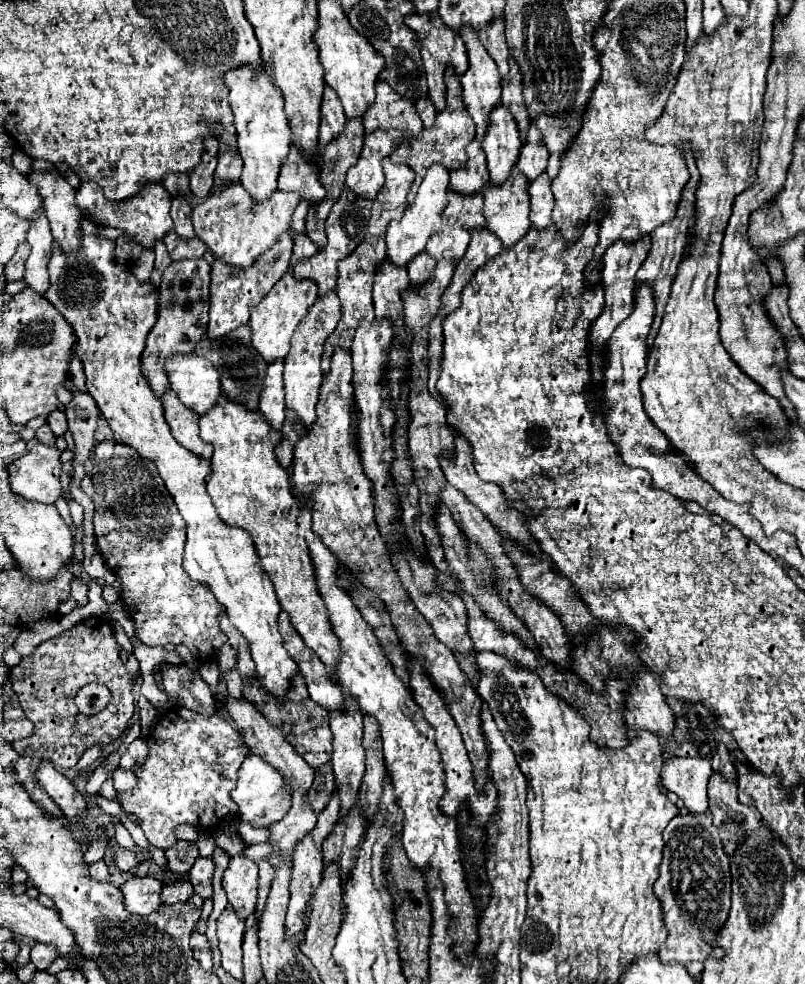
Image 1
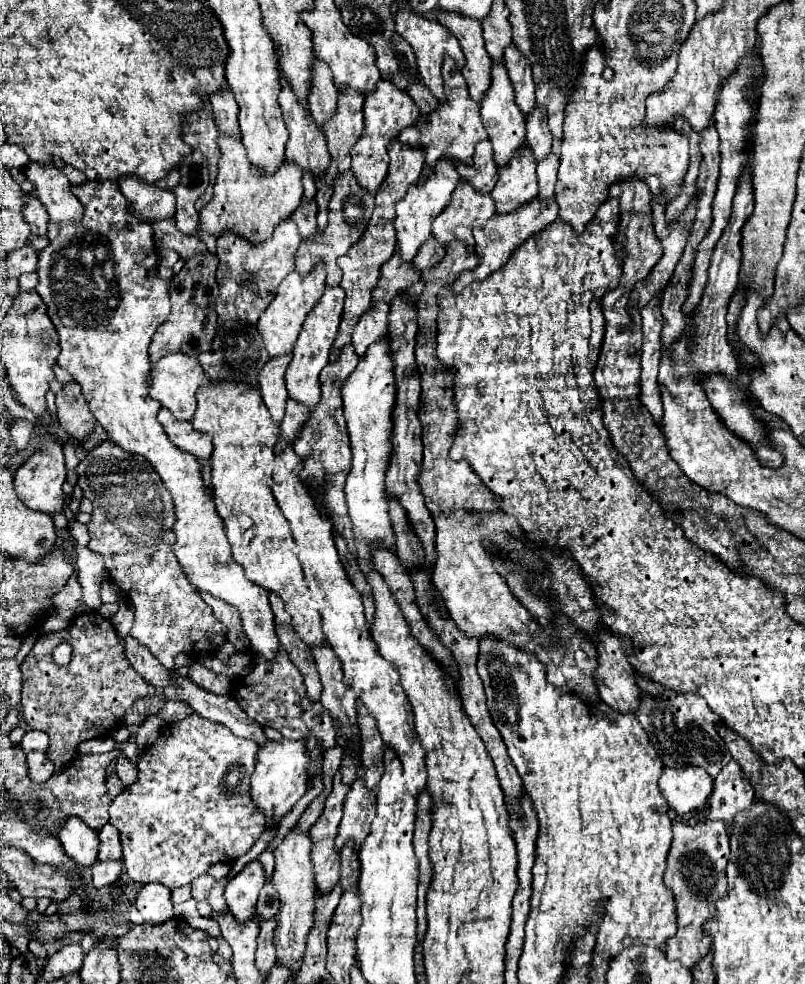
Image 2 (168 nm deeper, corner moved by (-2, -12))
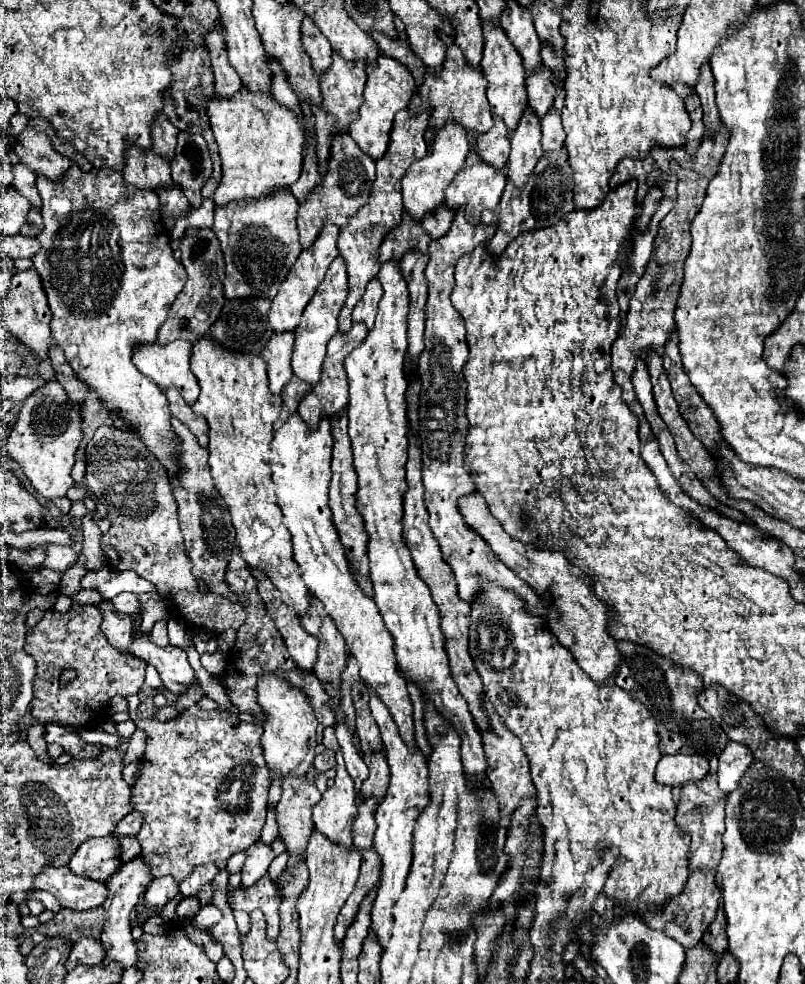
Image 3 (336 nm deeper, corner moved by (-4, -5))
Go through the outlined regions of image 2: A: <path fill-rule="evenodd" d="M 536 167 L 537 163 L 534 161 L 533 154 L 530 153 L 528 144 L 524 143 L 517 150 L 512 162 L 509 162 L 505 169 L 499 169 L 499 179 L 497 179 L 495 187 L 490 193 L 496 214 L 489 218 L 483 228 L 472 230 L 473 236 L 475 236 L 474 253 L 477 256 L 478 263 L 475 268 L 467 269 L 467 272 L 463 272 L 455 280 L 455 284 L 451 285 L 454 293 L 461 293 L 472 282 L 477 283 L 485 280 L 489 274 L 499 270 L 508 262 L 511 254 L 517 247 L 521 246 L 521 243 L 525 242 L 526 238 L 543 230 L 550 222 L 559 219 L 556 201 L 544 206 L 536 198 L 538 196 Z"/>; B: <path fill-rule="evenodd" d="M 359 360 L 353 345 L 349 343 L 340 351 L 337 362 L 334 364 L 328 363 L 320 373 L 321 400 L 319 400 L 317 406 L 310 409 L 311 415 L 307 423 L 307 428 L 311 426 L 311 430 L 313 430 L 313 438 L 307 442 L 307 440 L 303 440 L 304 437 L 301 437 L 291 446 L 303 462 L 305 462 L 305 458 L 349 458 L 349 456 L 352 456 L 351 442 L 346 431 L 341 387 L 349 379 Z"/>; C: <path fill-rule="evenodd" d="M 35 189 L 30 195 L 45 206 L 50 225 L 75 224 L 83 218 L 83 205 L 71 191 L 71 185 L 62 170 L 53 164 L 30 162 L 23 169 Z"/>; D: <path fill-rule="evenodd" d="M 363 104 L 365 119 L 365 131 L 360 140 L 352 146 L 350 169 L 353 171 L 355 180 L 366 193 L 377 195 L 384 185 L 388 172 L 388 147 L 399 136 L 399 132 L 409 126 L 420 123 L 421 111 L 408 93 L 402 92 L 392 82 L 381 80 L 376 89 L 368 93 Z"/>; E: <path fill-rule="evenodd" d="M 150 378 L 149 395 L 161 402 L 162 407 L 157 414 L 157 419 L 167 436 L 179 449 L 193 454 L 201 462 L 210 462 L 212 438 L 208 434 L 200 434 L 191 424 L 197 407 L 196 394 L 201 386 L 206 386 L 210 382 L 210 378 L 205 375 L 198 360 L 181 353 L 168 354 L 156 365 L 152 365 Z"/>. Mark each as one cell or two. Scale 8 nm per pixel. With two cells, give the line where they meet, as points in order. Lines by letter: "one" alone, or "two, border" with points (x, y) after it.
A: two, border (535, 198), (514, 212), (496, 213)
B: one
C: one
D: one
E: two, border (162, 407), (166, 407), (177, 418), (190, 422)

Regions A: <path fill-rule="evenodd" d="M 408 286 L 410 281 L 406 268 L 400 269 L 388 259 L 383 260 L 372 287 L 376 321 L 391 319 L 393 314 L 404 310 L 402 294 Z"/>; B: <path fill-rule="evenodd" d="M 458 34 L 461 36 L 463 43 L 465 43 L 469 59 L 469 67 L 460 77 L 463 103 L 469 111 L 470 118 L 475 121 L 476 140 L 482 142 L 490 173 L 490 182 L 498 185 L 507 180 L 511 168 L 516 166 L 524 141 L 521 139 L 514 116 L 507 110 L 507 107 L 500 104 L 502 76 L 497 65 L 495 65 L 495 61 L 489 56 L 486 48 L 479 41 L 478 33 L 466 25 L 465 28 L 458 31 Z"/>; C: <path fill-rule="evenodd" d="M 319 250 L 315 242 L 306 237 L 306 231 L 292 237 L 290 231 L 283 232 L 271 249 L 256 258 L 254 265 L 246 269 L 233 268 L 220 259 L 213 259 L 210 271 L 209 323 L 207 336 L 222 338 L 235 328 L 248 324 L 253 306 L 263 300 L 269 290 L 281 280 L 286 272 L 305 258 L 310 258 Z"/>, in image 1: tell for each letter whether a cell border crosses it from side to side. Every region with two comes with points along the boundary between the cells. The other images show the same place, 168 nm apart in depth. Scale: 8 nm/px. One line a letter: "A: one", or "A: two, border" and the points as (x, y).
A: one
B: two, border (499, 102), (487, 116), (482, 143)
C: two, border (294, 237), (289, 261), (291, 267)

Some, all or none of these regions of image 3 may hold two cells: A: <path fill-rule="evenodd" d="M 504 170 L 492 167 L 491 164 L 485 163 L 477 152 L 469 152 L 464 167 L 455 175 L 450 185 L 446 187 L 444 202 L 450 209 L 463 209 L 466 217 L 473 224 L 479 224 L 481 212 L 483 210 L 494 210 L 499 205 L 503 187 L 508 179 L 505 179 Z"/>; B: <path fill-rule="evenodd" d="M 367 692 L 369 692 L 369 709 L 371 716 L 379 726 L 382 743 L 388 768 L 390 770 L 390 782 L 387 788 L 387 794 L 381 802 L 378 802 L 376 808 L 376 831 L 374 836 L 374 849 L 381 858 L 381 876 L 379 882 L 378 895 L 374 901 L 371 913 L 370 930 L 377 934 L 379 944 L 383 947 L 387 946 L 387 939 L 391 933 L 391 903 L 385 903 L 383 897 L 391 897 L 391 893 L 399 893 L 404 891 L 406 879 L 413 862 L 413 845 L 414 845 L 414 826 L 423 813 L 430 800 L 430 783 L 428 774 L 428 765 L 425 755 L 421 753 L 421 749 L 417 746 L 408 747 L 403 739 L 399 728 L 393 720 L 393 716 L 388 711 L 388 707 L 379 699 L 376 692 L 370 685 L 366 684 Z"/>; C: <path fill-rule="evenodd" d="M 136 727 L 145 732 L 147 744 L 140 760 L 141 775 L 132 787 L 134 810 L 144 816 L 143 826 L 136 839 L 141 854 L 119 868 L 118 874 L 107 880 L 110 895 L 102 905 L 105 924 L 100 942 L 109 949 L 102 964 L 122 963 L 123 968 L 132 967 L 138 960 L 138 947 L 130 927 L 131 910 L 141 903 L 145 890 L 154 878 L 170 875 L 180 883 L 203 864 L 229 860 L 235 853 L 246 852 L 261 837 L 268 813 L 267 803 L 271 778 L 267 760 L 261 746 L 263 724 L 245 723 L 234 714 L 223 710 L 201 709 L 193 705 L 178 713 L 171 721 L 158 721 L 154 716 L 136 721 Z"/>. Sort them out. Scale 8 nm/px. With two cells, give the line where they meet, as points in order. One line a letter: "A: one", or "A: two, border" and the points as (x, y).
A: one
B: one
C: two, border (141, 853), (143, 860), (150, 868), (153, 878)

